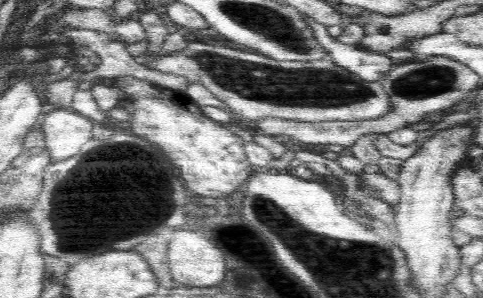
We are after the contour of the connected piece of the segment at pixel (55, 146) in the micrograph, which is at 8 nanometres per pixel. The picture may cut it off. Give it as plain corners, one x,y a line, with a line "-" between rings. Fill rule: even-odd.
48,108
42,117
41,130
45,135
50,163
78,155
81,147
93,138
94,123
76,111

